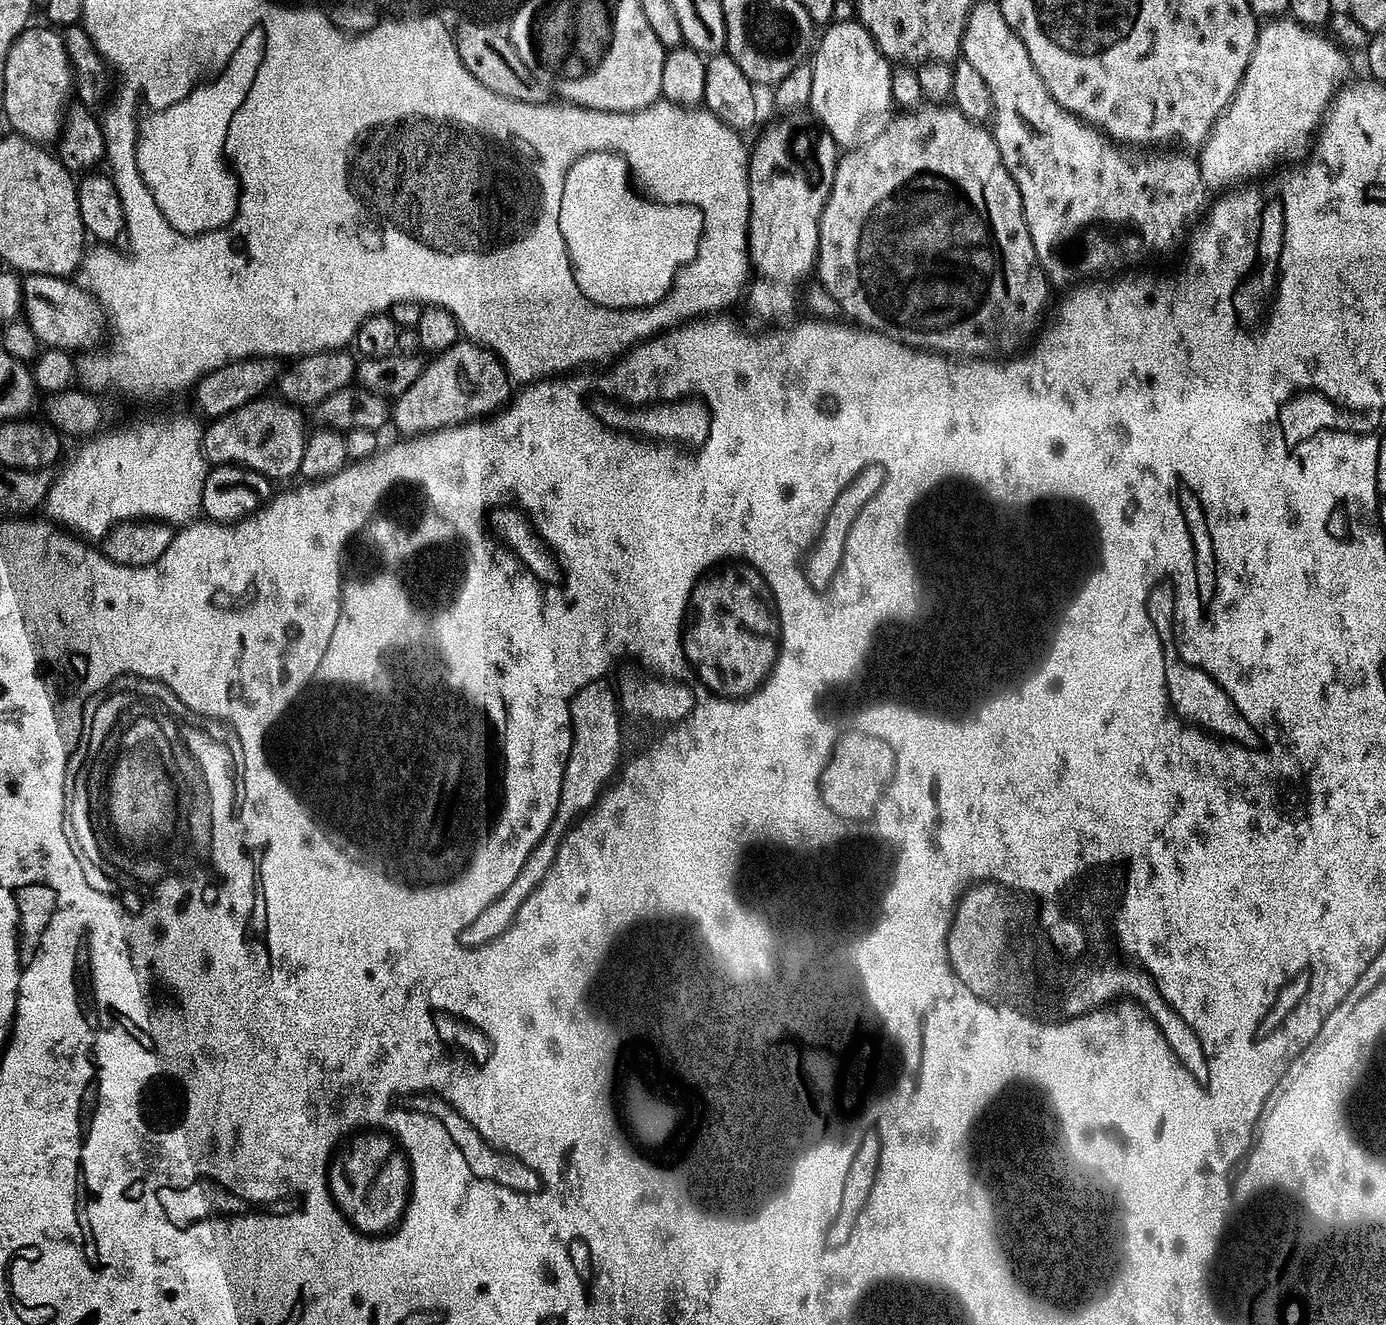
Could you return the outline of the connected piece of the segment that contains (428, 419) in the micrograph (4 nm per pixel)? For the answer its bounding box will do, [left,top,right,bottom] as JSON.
[391,342,510,438]

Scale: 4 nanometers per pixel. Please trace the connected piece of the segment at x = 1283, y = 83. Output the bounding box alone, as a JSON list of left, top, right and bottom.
[1198,18,1349,193]

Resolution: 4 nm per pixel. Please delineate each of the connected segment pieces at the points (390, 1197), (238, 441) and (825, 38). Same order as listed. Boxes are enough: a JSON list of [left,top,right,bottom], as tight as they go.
[[328,1130,411,1234],[203,403,306,482],[808,18,894,150]]

